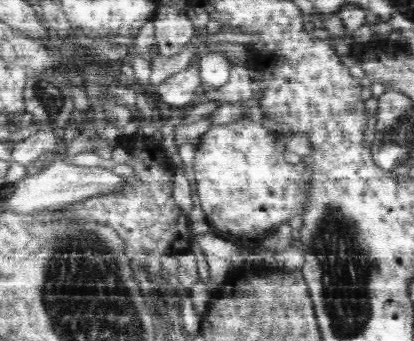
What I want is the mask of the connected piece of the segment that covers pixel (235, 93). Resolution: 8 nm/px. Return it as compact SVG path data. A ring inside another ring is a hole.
M232 65L229 80L210 91L209 97L220 103L244 103L254 95L252 80L247 76L248 65Z

